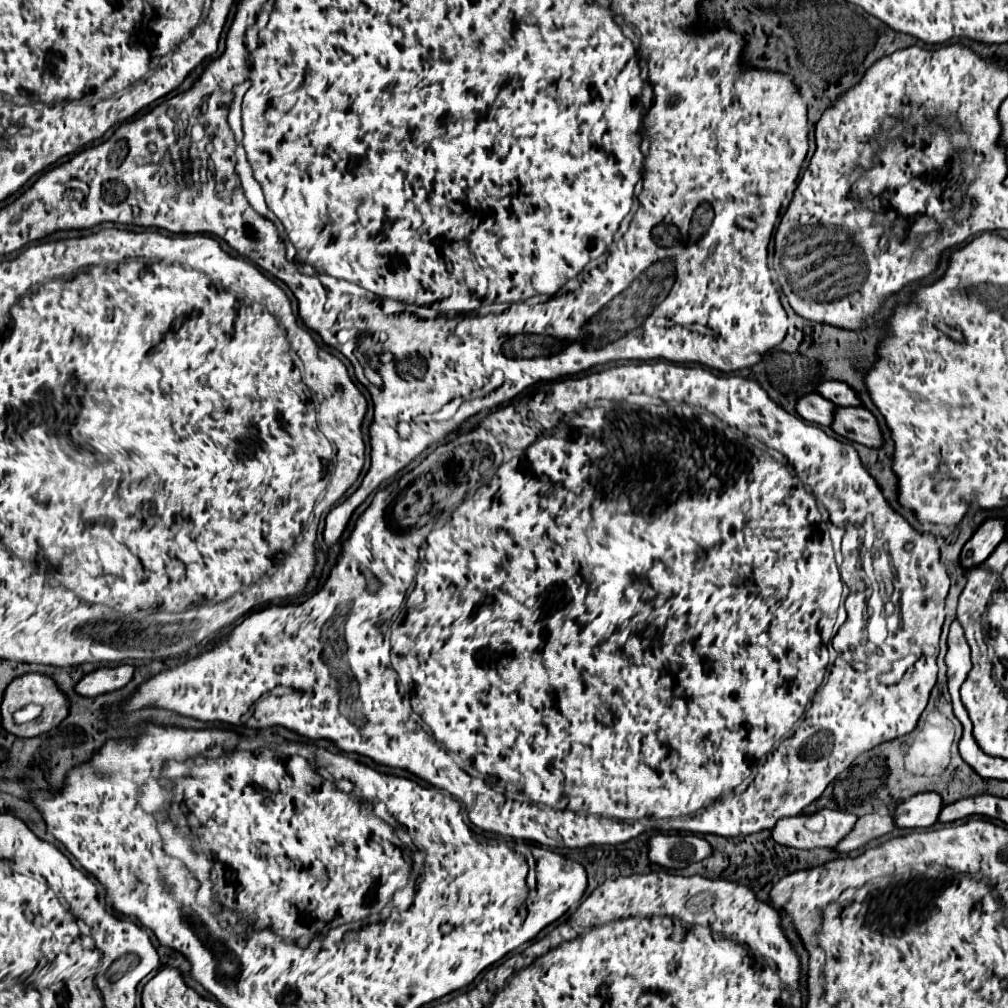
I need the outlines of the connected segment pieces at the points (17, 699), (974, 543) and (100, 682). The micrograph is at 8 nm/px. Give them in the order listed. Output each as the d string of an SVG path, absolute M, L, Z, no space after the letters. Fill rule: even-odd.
M27 673L27 675L21 675L17 679L13 679L9 683L9 687L5 689L5 699L3 699L3 705L1 705L1 717L3 717L3 727L17 735L17 737L35 737L35 735L41 735L45 731L51 731L55 729L69 713L69 699L65 697L65 693L57 687L57 683L47 677L47 675L41 675L41 673ZM29 703L35 703L35 705L41 705L43 711L37 719L29 721L29 723L23 723L23 725L17 725L13 721L13 711L23 707L23 705L29 705Z
M989 517L965 543L961 553L961 565L965 569L971 569L971 565L977 565L979 561L985 561L991 555L991 549L999 545L1005 537L1005 519L1001 517Z
M115 665L115 667L99 667L87 673L75 687L75 691L83 697L97 697L103 693L117 691L125 687L133 679L133 665Z

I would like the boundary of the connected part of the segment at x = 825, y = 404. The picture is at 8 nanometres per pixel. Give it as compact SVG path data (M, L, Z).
M809 393L807 397L799 399L799 415L805 421L817 423L821 427L831 427L835 419L835 405L831 405L829 399L825 399L819 393Z

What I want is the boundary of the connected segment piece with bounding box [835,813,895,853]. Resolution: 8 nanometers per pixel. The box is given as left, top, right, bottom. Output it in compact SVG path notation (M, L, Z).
M869 813L859 817L855 823L855 829L835 847L839 853L849 853L859 847L863 847L867 841L873 841L889 831L895 829L895 819L891 815L879 815L879 813Z

